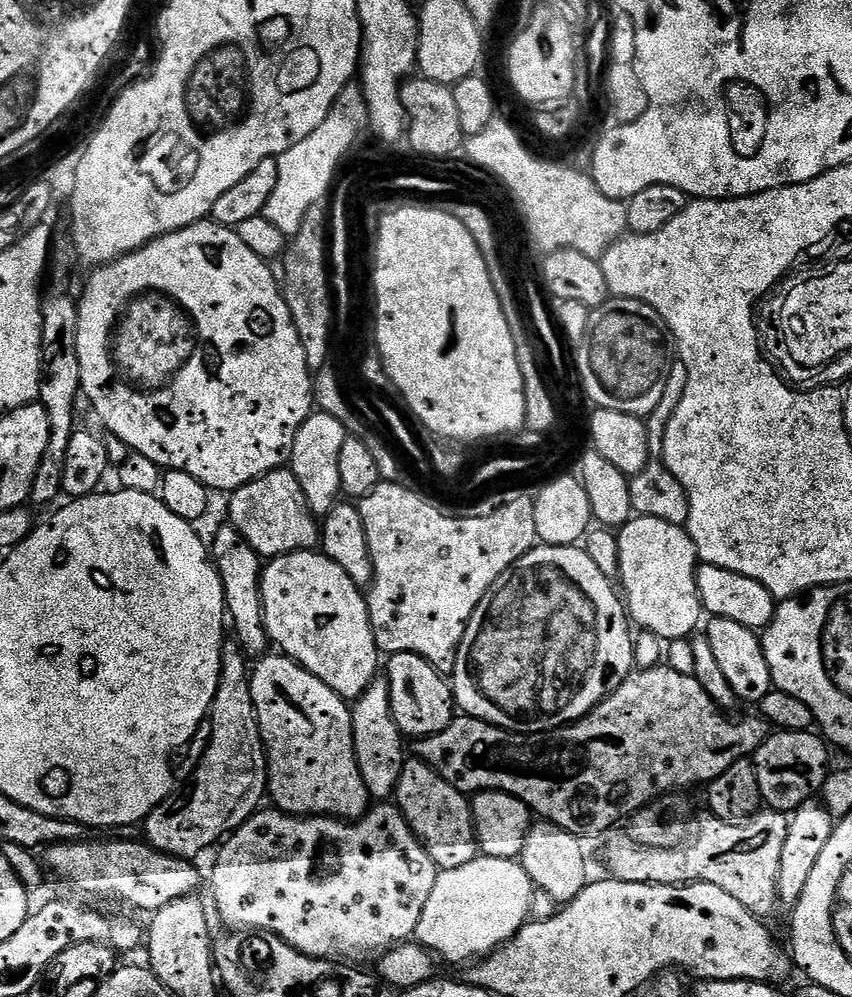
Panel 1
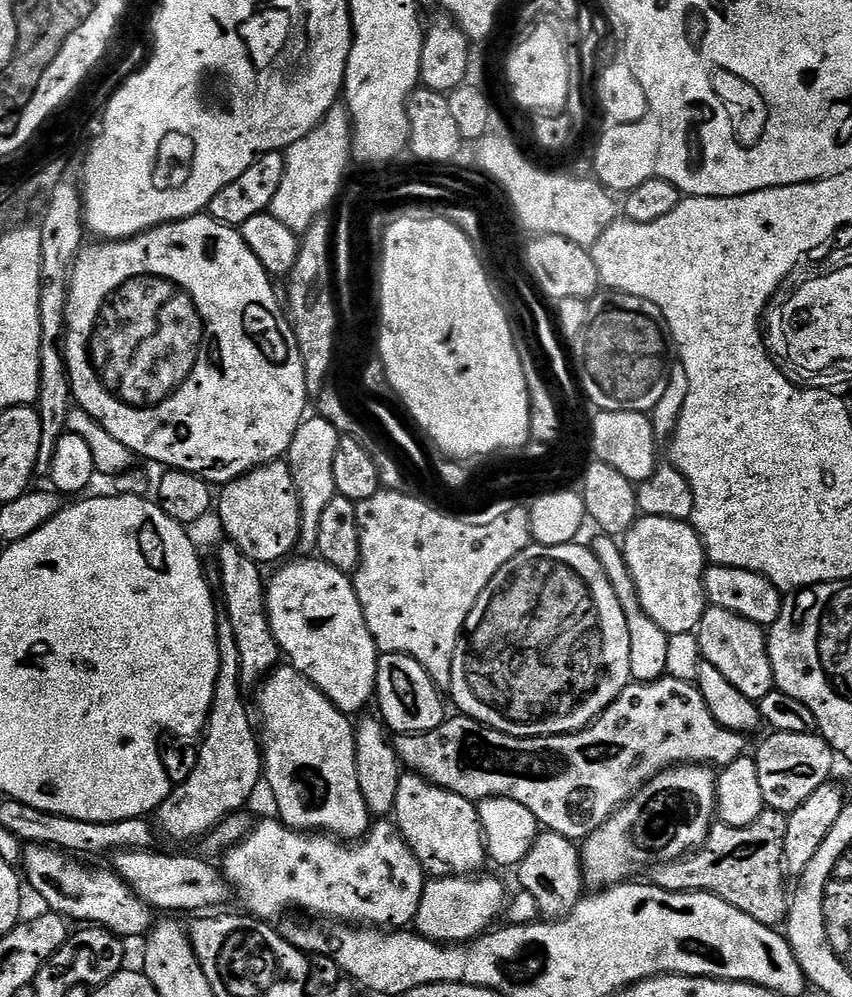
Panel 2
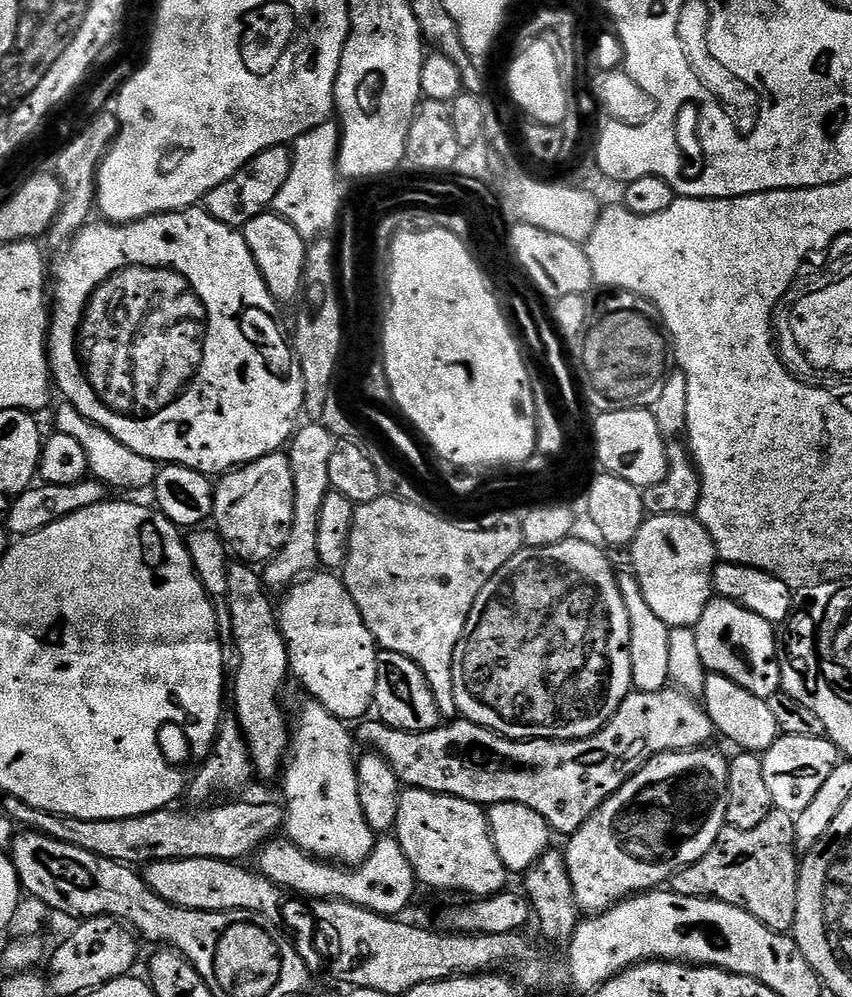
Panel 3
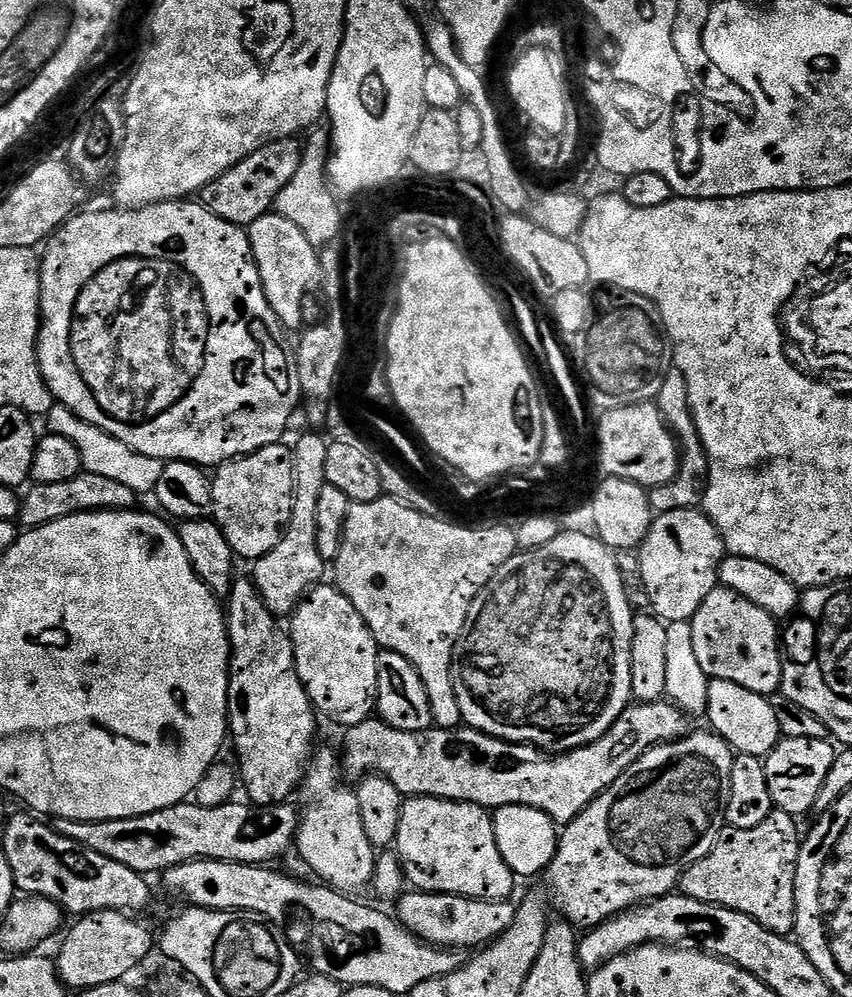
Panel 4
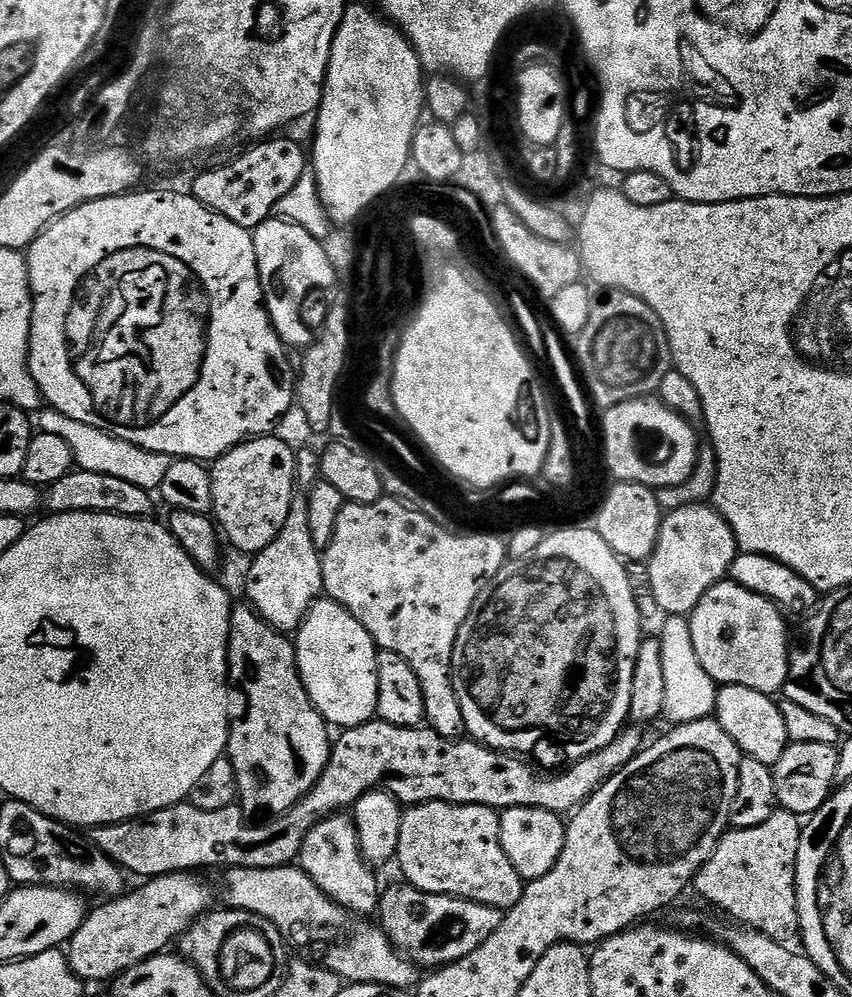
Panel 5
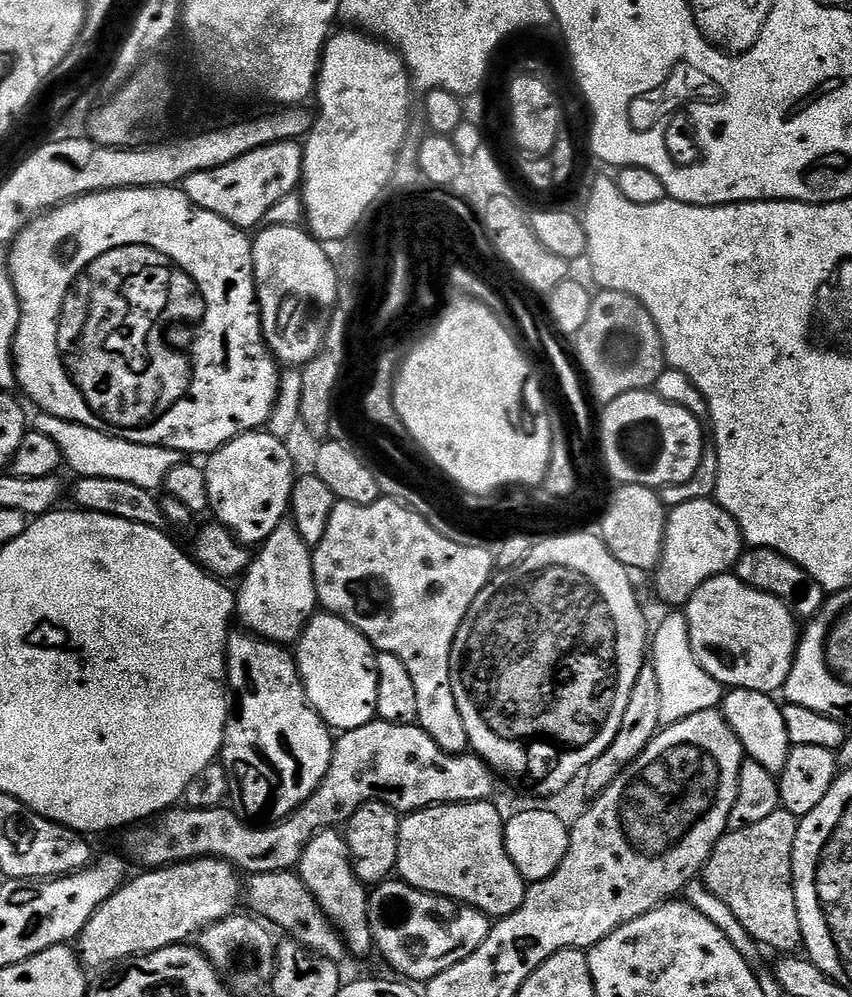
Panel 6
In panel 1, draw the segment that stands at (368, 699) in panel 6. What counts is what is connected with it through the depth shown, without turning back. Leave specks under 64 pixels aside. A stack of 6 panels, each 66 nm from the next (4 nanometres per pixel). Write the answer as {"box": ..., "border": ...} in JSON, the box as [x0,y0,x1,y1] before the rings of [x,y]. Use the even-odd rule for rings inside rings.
{"box":[260,550,382,702],"border":[[[320,550],[291,552],[285,556],[273,556],[263,565],[260,573],[264,625],[269,641],[276,644],[281,653],[297,660],[310,674],[322,678],[330,690],[334,690],[343,700],[354,702],[365,692],[373,680],[377,679],[376,667],[381,667],[382,653],[376,647],[374,630],[368,613],[368,601],[361,585],[355,584],[330,557]]]}

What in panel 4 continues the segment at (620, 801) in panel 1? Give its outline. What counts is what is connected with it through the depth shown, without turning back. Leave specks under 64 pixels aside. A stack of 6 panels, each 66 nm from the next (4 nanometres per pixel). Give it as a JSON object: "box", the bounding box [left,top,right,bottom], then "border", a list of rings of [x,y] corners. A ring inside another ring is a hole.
{"box":[342,702,690,826],"border":[[[636,702],[616,719],[614,726],[610,726],[610,730],[602,734],[602,738],[590,742],[584,748],[575,748],[567,754],[549,754],[533,748],[531,744],[509,744],[507,740],[487,736],[477,728],[433,726],[421,732],[407,732],[392,728],[379,718],[369,718],[343,733],[345,736],[342,772],[349,781],[353,780],[352,782],[359,782],[373,774],[384,776],[390,782],[394,782],[396,789],[405,798],[429,796],[439,800],[476,804],[489,810],[502,806],[530,806],[534,810],[545,812],[557,825],[566,826],[571,820],[576,820],[578,814],[582,814],[582,810],[589,808],[622,773],[630,766],[634,766],[634,762],[642,758],[642,754],[646,754],[657,744],[671,744],[673,740],[681,740],[688,735],[690,731],[688,724],[689,717],[671,702],[650,704]]]}

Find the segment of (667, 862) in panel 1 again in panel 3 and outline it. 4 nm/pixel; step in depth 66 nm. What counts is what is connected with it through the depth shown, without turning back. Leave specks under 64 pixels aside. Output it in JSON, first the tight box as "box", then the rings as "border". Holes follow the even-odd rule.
{"box":[670,807,799,934],"border":[[[773,807],[772,813],[759,826],[754,826],[754,830],[725,827],[701,860],[672,877],[670,888],[690,898],[721,900],[738,906],[770,930],[788,934],[796,923],[799,881],[793,813]]]}

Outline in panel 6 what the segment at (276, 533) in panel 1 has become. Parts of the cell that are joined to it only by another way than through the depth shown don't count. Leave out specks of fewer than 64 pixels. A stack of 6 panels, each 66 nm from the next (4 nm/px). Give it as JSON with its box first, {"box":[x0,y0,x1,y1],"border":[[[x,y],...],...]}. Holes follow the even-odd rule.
{"box":[203,430,297,544],"border":[[[268,430],[243,432],[211,453],[207,460],[203,469],[211,515],[216,515],[213,517],[241,544],[263,544],[289,515],[292,485],[297,481],[285,441]]]}

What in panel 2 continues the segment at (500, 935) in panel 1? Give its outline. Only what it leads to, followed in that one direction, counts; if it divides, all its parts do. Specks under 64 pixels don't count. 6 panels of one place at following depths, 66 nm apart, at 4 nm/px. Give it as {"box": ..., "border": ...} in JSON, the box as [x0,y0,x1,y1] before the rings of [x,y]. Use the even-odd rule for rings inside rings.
{"box":[414,876,505,942],"border":[[[438,876],[429,879],[422,890],[422,902],[414,921],[415,931],[428,940],[463,942],[482,936],[505,915],[504,884],[496,876]]]}

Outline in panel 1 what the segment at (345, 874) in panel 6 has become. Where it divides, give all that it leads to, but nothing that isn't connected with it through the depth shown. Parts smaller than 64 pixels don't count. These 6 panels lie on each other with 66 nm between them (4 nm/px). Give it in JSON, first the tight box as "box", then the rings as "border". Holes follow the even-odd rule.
{"box":[250,654,370,822],"border":[[[283,654],[265,655],[255,661],[250,672],[252,697],[264,750],[268,754],[267,795],[275,807],[290,816],[331,816],[355,822],[368,811],[370,797],[358,770],[352,745],[352,709],[349,701],[330,690],[322,678],[310,674],[297,660]]]}

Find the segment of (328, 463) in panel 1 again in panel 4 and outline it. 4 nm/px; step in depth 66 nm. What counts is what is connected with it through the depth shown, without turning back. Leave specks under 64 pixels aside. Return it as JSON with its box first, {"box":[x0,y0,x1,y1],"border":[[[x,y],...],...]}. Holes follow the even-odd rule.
{"box":[250,430,329,618],"border":[[[312,430],[297,435],[295,440],[296,444],[291,445],[294,490],[290,522],[286,526],[282,542],[278,542],[278,546],[274,546],[270,554],[255,561],[253,568],[256,569],[250,572],[250,578],[256,583],[258,594],[262,594],[262,602],[266,602],[268,609],[277,618],[291,617],[301,600],[325,579],[326,561],[322,554],[318,554],[317,515],[318,497],[322,494],[322,486],[326,484],[326,450],[329,441]]]}

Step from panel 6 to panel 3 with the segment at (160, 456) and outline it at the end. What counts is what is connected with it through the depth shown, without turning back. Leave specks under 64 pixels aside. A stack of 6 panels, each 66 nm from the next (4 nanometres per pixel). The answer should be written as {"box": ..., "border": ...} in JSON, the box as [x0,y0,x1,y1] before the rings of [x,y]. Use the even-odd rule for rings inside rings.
{"box":[55,403,158,489],"border":[[[61,403],[61,408],[56,412],[55,431],[67,434],[70,438],[75,438],[86,450],[86,462],[88,463],[89,473],[95,479],[100,480],[109,489],[115,488],[148,488],[151,489],[156,483],[156,473],[158,471],[157,461],[146,458],[130,446],[118,442],[114,434],[107,432],[102,426],[90,422],[72,404]]]}

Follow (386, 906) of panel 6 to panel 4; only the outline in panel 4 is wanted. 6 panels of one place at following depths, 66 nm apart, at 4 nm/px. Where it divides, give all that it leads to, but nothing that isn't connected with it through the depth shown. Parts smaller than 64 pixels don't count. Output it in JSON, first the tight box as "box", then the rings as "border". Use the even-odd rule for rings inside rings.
{"box":[395,890,517,950],"border":[[[419,890],[405,891],[396,906],[395,915],[399,923],[413,932],[419,940],[453,950],[469,950],[472,946],[476,948],[491,943],[513,924],[517,909],[513,901],[466,899],[465,896]]]}

